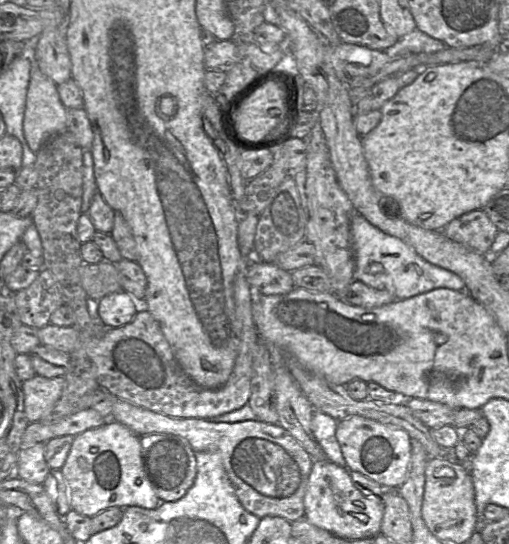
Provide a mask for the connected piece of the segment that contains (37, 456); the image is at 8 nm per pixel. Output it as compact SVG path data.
M45 443L21 448L16 463L16 475L22 480L42 484L51 470L44 458Z

